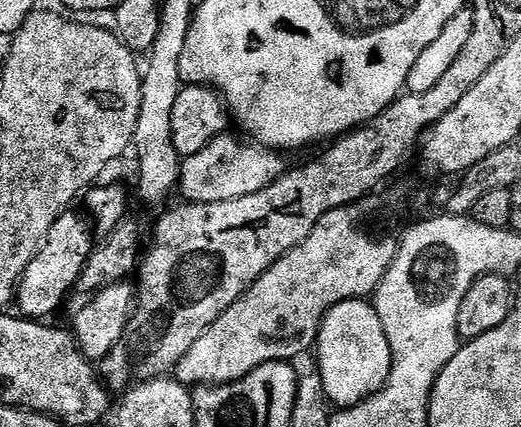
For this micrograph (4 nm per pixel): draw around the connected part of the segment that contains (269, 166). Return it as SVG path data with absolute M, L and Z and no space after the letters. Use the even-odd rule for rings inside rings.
M223 132L201 152L180 162L177 189L186 202L212 204L236 197L249 197L249 193L261 193L261 189L273 185L273 181L288 170L289 163L283 160L286 158L274 147L261 147L254 141L237 139L231 134Z

